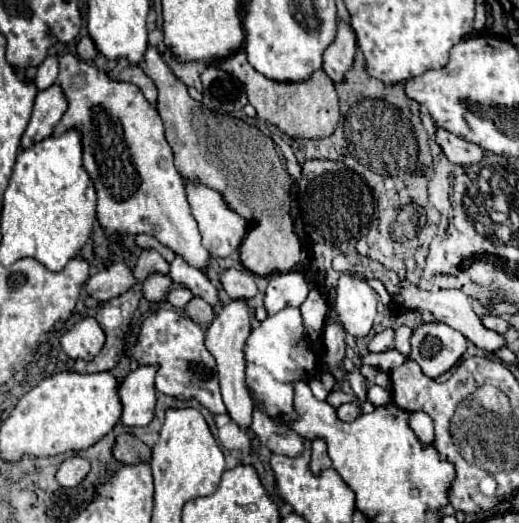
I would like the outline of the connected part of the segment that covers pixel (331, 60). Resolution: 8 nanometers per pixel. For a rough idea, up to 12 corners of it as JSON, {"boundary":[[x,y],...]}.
{"boundary":[[338,19],[332,45],[326,47],[322,69],[342,81],[356,55],[356,37]]}

